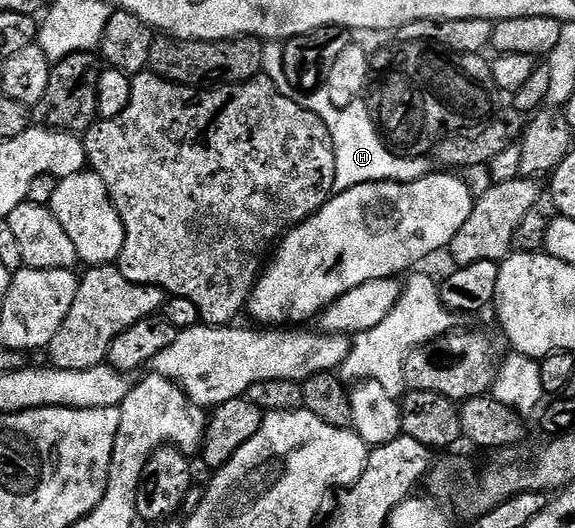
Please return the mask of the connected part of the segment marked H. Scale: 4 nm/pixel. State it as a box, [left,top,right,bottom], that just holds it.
[262,41,435,192]

